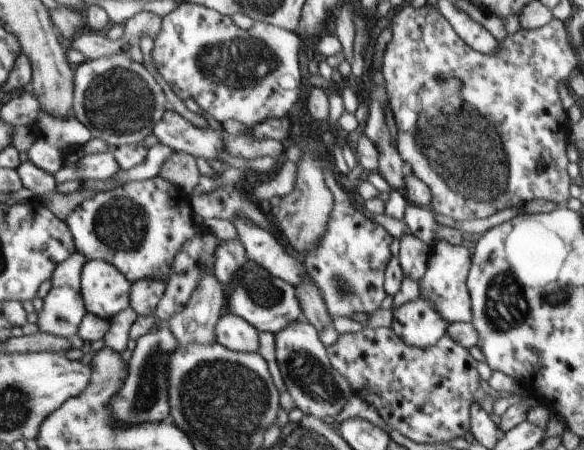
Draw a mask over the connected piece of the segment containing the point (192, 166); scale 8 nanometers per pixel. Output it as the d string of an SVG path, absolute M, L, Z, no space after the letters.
M174 151L173 155L163 163L159 176L169 180L175 186L185 188L189 192L193 191L202 175L193 155Z

